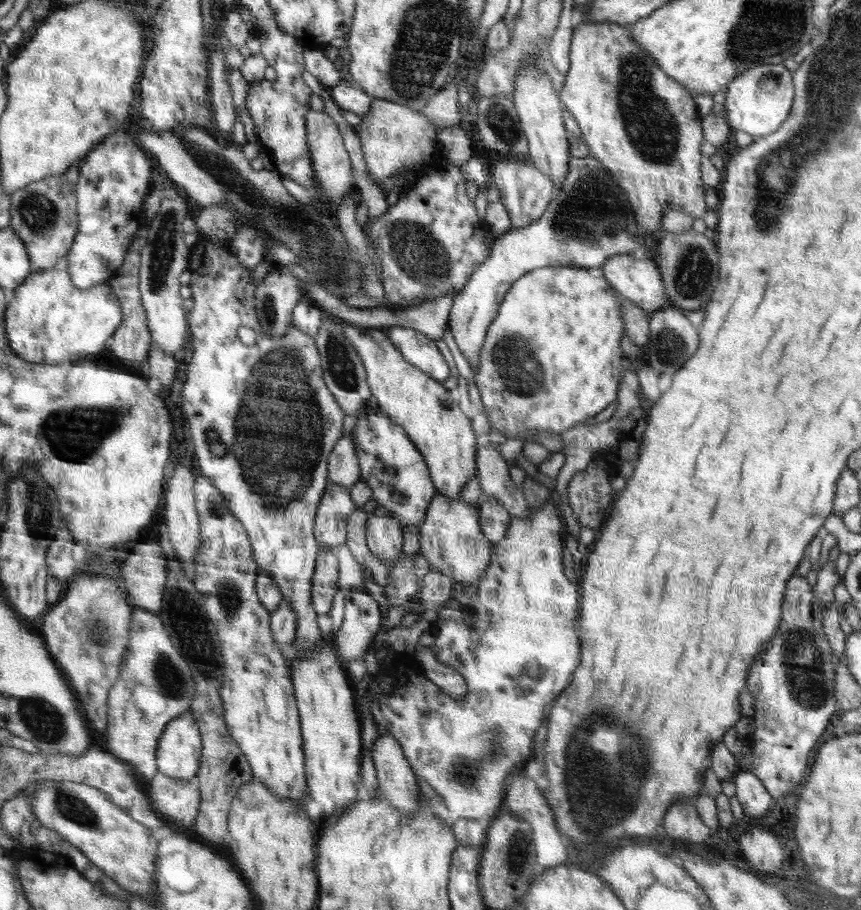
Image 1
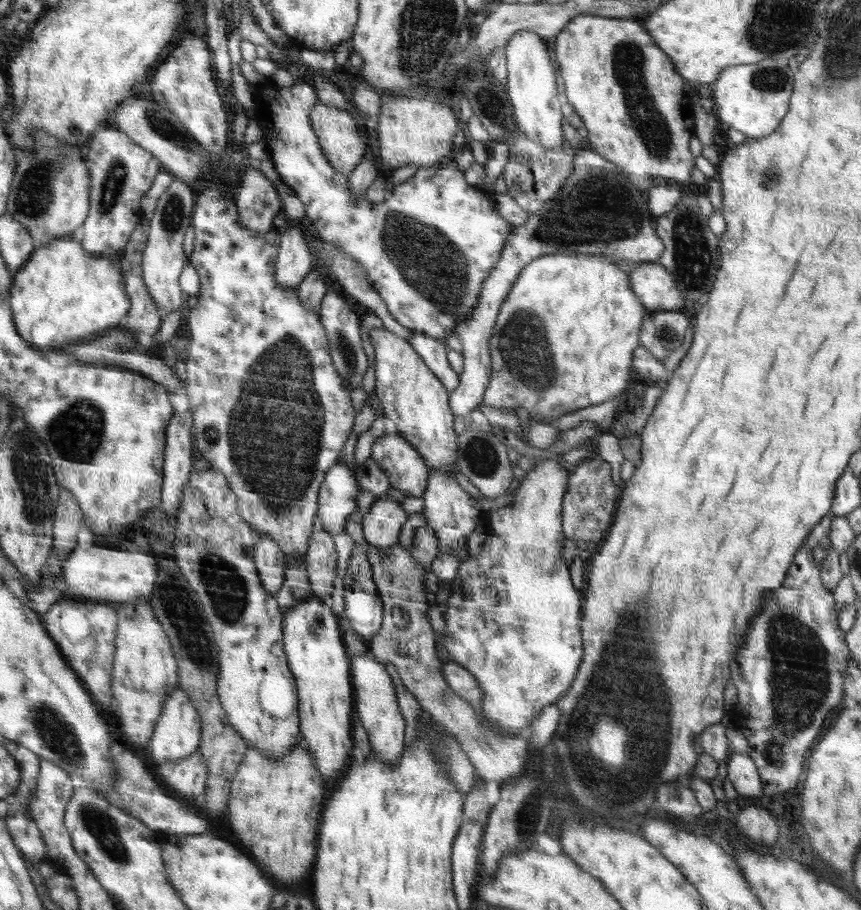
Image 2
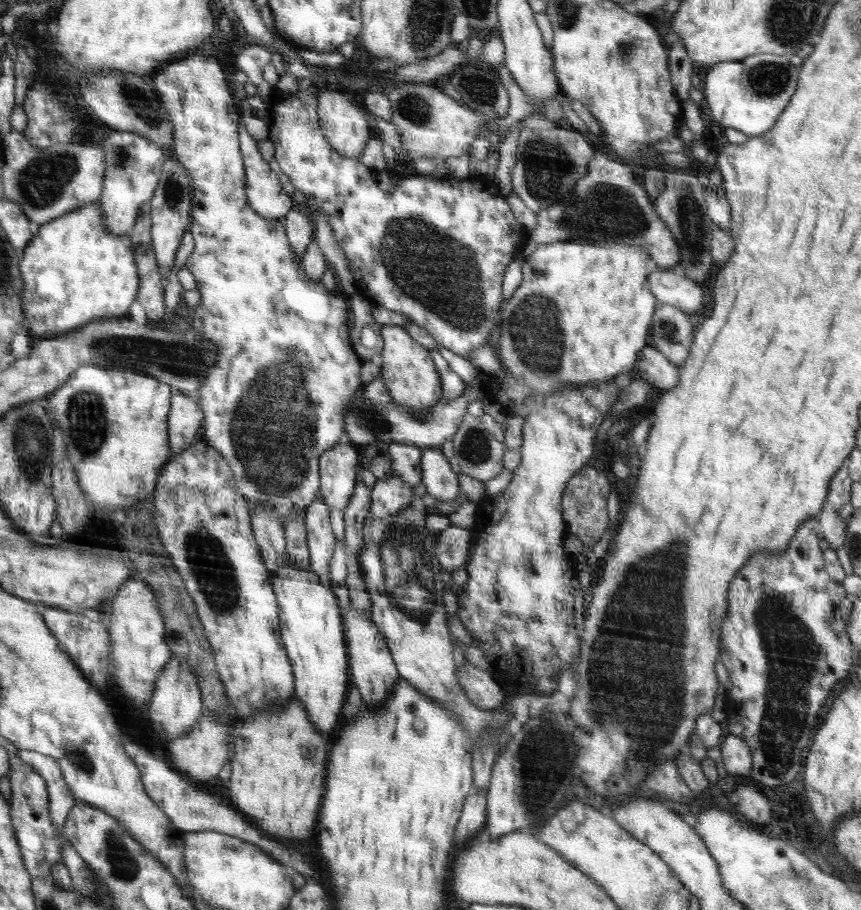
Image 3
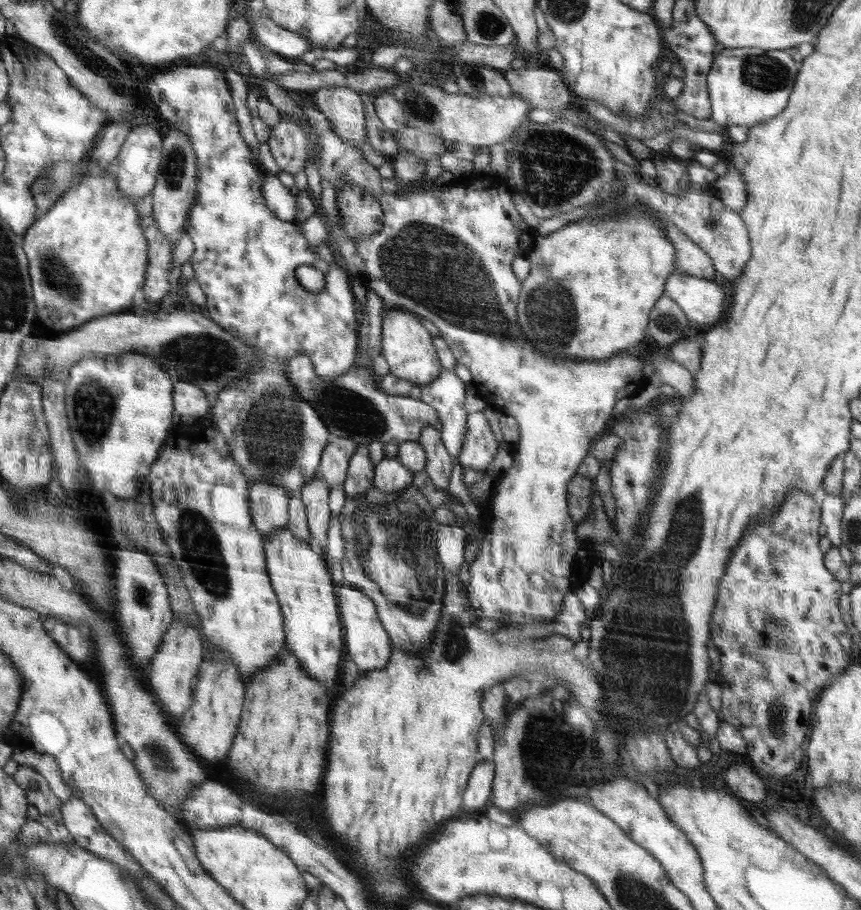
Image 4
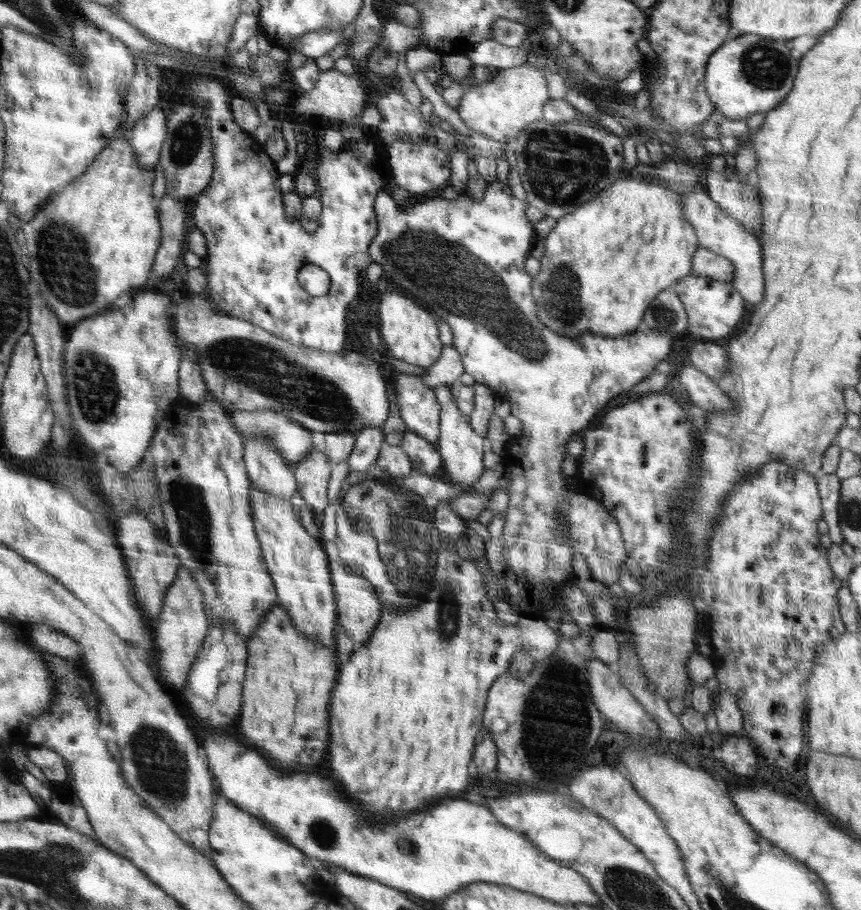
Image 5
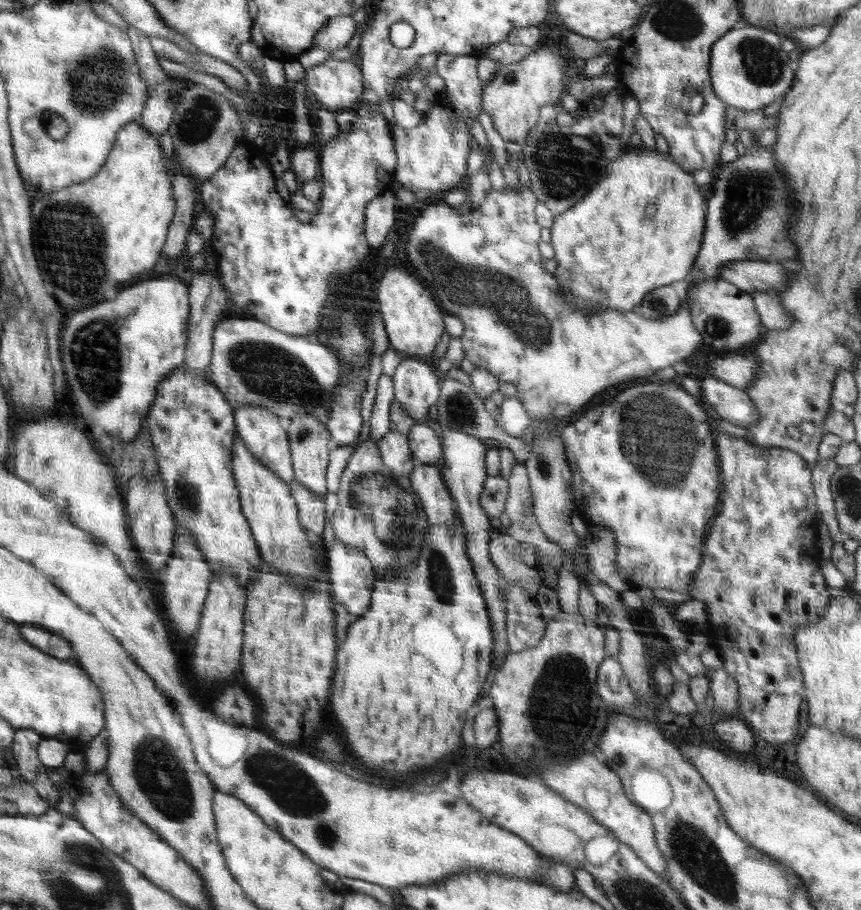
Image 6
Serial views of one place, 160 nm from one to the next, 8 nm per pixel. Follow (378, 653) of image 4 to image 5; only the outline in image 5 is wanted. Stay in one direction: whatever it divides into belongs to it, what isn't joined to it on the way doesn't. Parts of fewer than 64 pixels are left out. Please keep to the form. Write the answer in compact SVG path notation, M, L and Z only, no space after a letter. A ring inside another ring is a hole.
M342 560L330 562L333 571L333 583L337 593L337 605L339 606L339 618L345 628L346 636L352 638L355 650L368 644L370 634L378 624L378 619L383 609L383 600L375 593L375 588L366 580L365 576L347 569Z

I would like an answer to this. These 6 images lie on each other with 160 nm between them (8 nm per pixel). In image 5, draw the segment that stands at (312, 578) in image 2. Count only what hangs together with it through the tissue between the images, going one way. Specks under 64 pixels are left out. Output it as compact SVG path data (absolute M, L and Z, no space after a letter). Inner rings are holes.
M312 448L309 456L293 468L297 471L300 494L313 508L320 530L322 528L323 512L328 506L328 498L326 498L326 486L328 486L328 480L330 480L328 459L324 453L319 453Z

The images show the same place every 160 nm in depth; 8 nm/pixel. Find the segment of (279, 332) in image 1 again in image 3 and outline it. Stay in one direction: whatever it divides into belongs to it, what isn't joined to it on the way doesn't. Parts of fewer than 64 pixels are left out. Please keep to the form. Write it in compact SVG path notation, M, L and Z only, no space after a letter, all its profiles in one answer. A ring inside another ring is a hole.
M293 208L282 219L285 227L286 235L289 239L289 245L293 248L295 261L302 264L301 258L306 252L306 247L313 238L313 230L315 227L308 221L304 213Z

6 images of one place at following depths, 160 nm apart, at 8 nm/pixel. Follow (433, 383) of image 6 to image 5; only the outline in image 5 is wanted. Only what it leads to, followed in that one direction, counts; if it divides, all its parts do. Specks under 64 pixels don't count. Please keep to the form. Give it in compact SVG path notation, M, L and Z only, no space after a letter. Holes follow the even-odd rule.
M396 374L395 395L402 420L408 430L430 444L440 444L440 405L433 387L423 383L424 376Z

